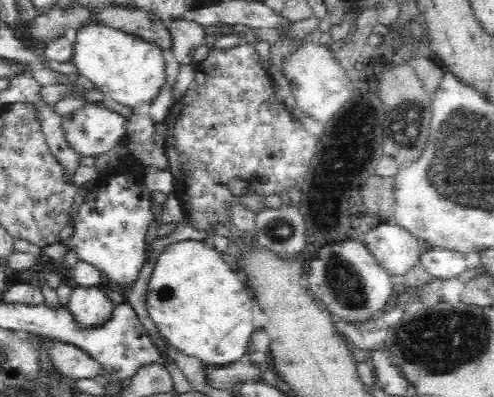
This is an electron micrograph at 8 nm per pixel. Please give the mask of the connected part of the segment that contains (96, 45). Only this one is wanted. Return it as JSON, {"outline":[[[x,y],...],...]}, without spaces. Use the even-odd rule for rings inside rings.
{"outline":[[[97,19],[87,21],[77,30],[73,50],[71,62],[76,65],[77,73],[93,82],[95,89],[127,107],[146,109],[166,81],[162,50],[155,43]]]}

